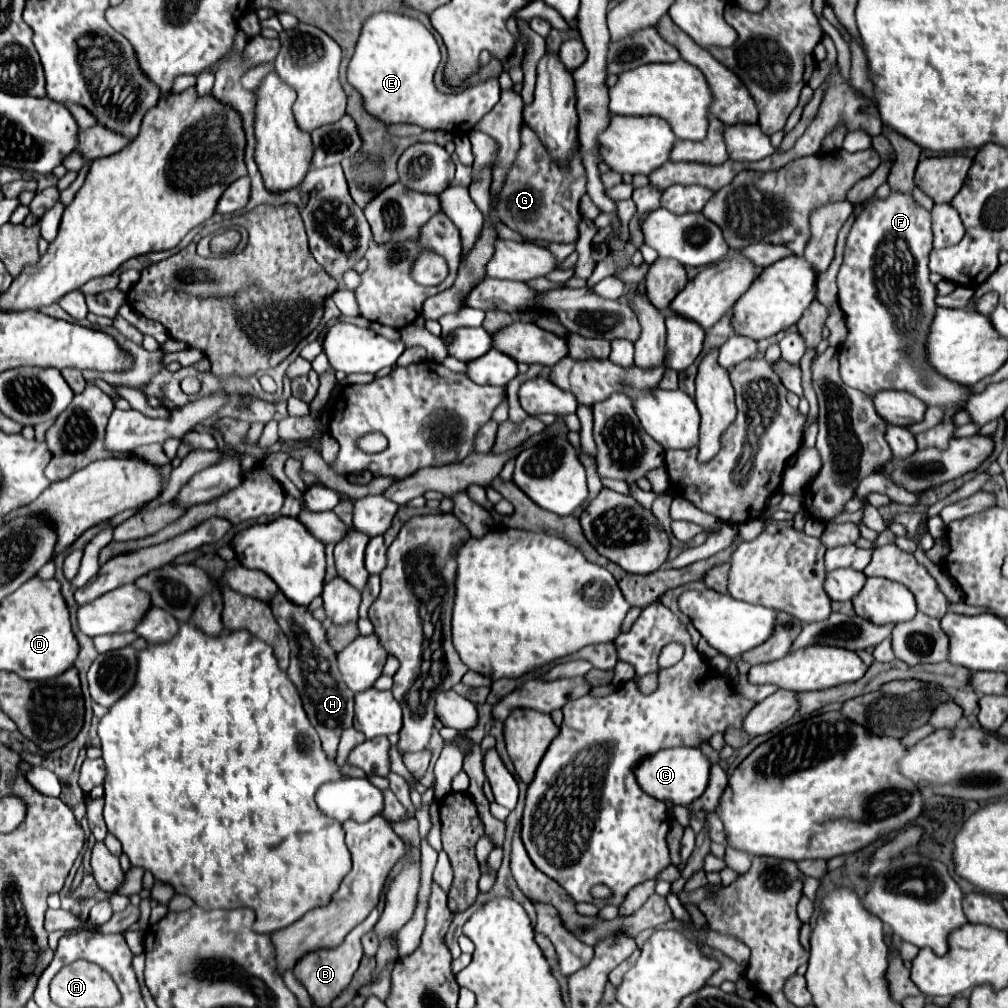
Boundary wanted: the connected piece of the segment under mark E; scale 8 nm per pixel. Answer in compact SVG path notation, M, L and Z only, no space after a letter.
M376 12L364 24L356 52L348 66L348 82L360 90L368 110L382 122L410 122L426 130L468 134L488 114L500 98L498 78L472 84L456 92L438 92L434 74L440 66L440 48L432 32L412 16L396 12Z

